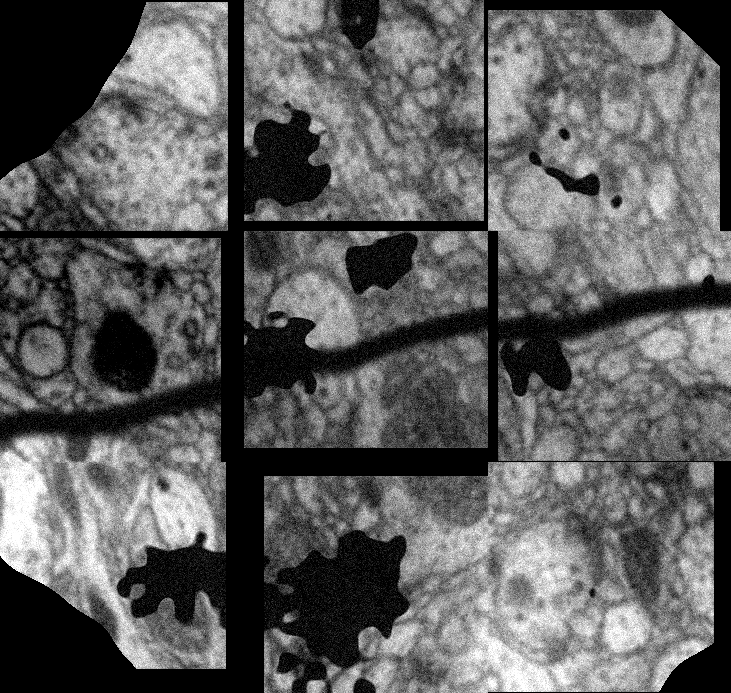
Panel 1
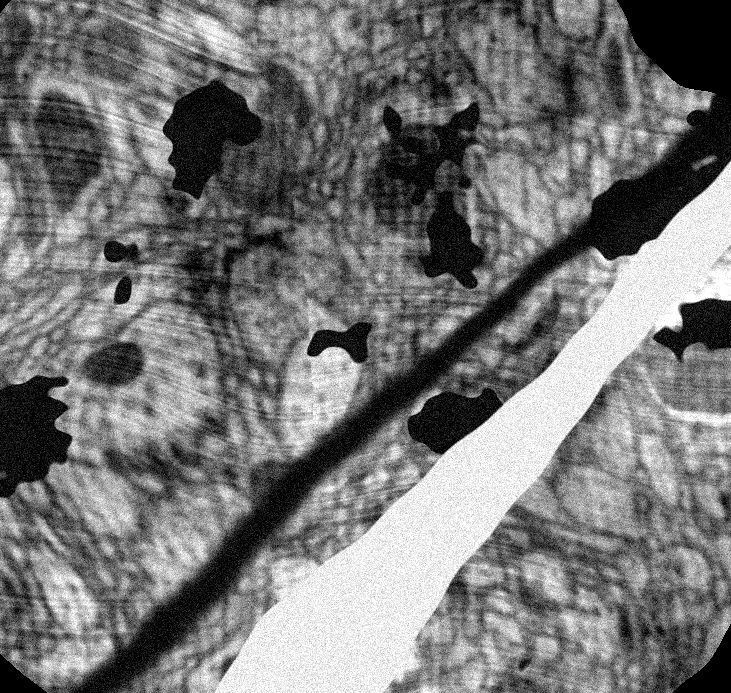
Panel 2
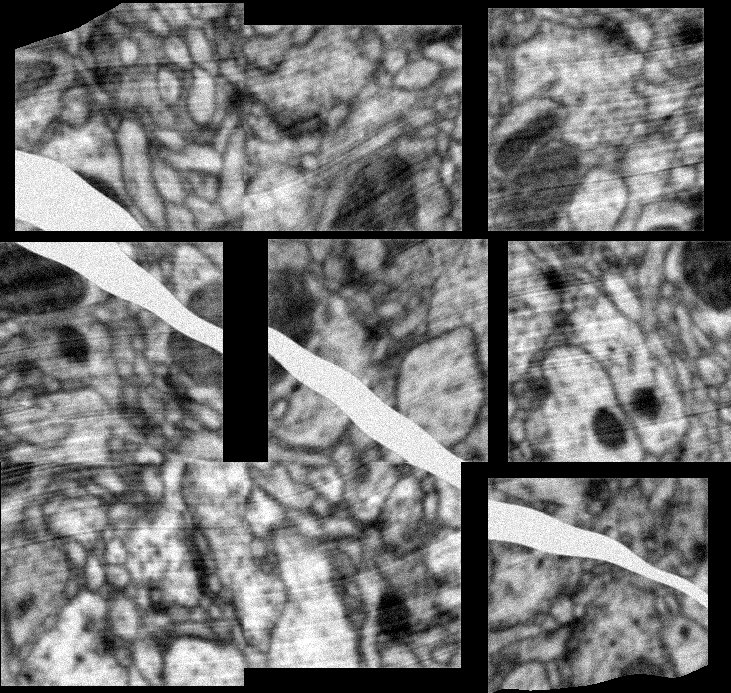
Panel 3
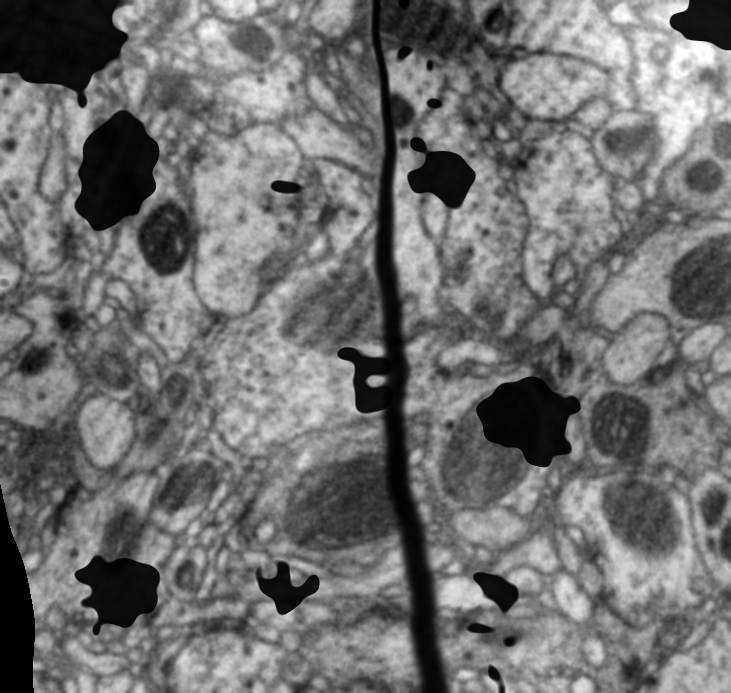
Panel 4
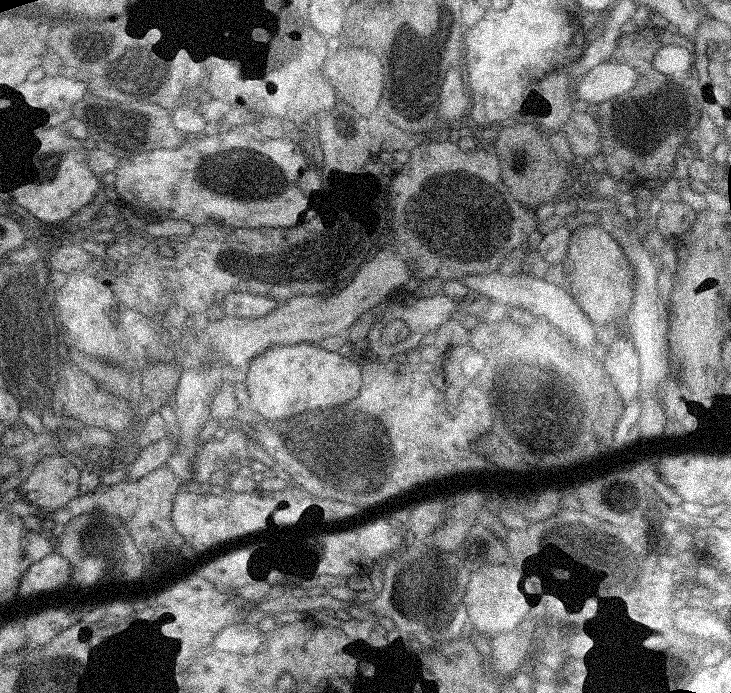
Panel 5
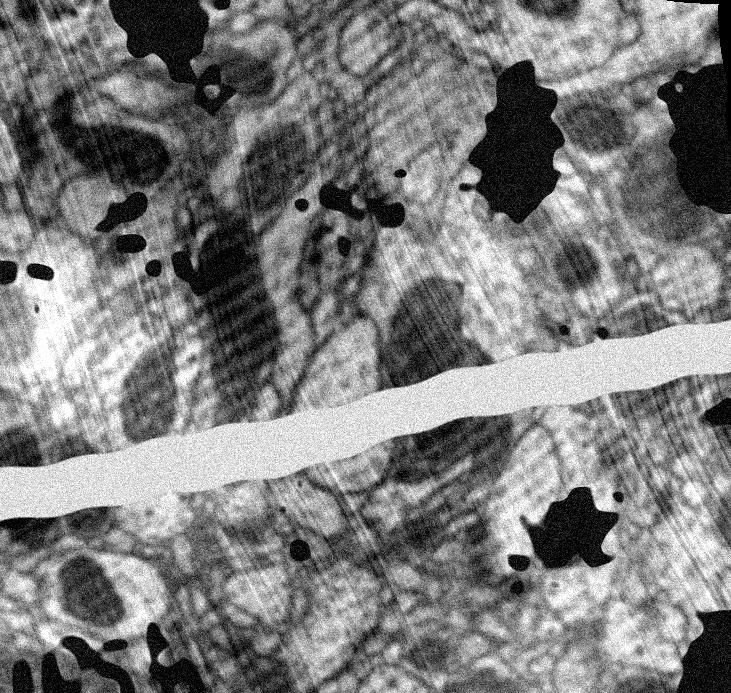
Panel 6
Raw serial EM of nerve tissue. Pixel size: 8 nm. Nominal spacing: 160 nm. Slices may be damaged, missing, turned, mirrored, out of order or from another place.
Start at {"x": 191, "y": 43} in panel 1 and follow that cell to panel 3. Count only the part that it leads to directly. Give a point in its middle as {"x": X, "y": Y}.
{"x": 313, "y": 647}

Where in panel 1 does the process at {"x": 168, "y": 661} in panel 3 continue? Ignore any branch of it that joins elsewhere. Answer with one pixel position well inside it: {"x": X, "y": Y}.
{"x": 296, "y": 4}

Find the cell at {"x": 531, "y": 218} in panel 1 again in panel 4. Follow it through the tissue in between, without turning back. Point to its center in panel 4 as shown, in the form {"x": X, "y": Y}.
{"x": 633, "y": 350}

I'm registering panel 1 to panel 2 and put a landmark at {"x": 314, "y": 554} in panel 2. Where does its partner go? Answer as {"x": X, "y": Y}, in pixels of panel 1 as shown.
{"x": 323, "y": 31}

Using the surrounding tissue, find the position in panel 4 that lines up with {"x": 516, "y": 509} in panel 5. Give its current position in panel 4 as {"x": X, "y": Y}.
{"x": 174, "y": 475}

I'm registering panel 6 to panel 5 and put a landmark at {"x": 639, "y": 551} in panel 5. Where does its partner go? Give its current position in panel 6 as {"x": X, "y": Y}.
{"x": 658, "y": 126}

